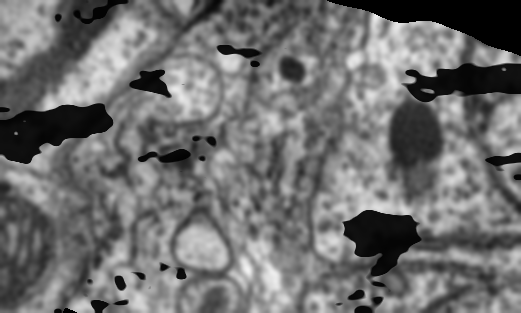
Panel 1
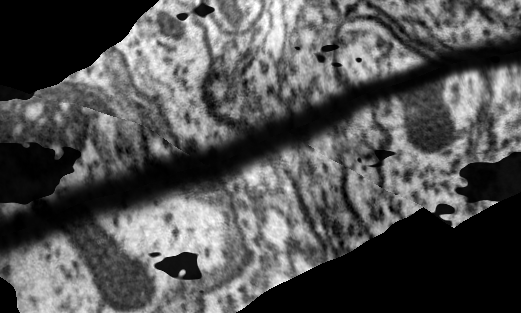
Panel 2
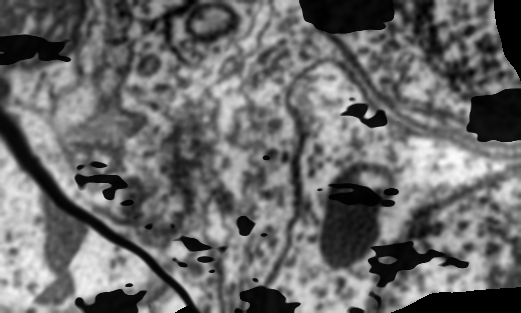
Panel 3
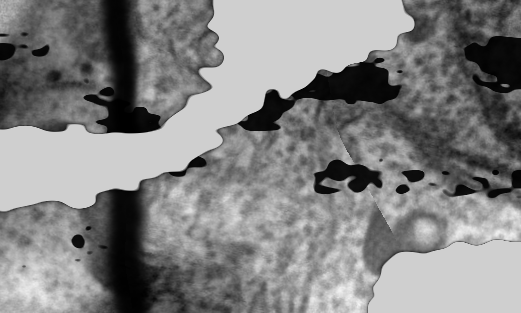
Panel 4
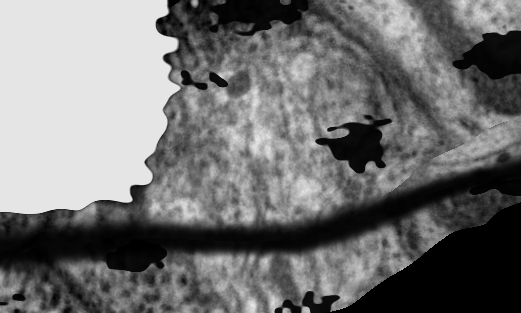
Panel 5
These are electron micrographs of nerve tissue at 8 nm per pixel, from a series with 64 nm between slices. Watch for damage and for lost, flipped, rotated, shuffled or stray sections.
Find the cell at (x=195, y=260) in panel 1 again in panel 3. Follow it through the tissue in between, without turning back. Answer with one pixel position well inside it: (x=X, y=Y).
(x=210, y=21)

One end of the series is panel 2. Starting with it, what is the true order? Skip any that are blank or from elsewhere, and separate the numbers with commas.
2, 3, 4, 5, 1

